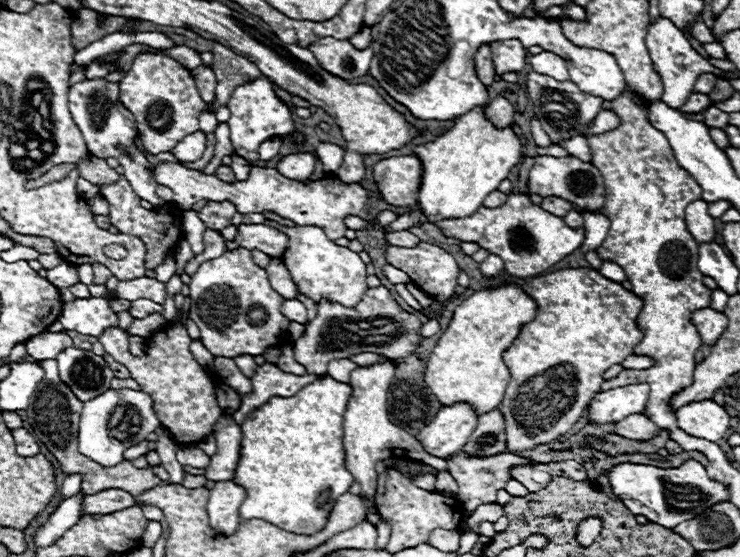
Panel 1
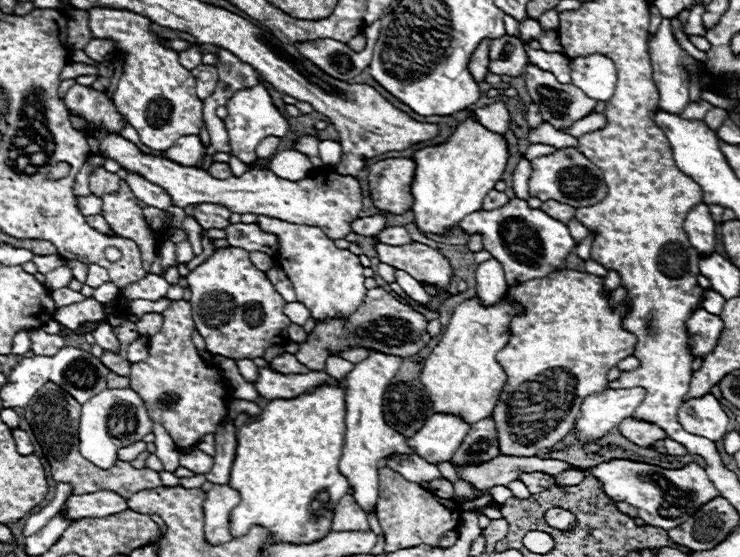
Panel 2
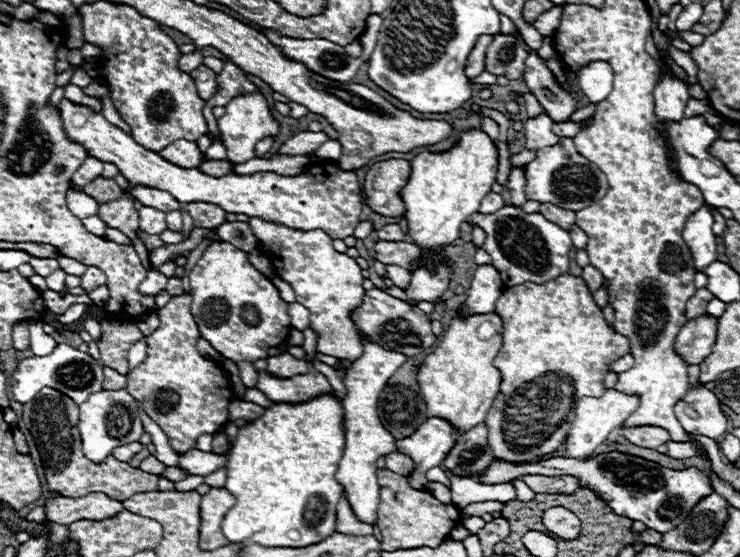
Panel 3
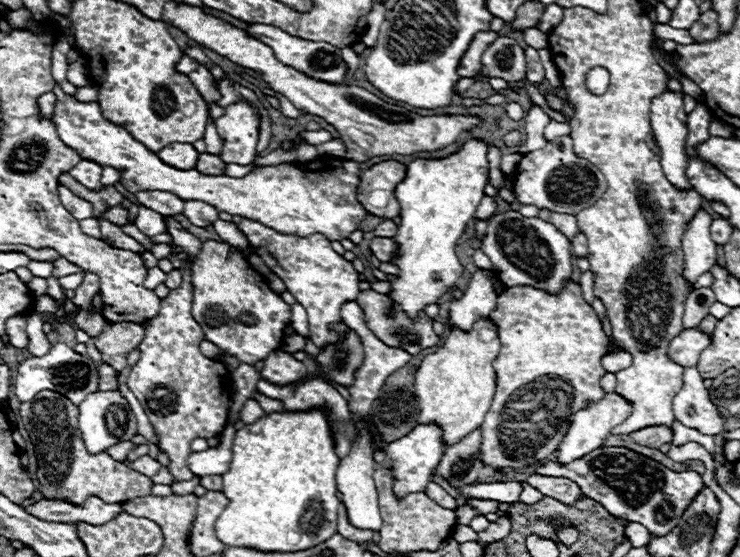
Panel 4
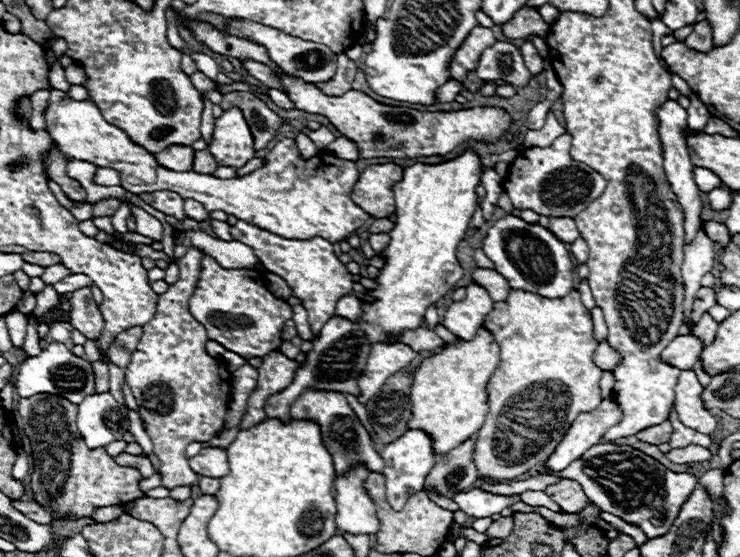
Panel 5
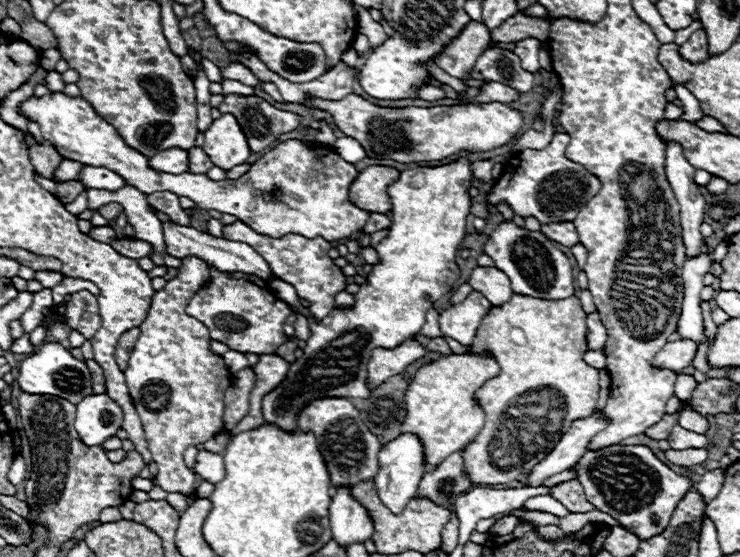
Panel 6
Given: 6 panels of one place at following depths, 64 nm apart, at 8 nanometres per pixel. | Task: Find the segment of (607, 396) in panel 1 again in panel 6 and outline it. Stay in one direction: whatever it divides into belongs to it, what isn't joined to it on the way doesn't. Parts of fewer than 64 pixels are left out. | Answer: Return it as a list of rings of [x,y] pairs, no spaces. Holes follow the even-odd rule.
[[[600,412],[592,414],[584,420],[576,420],[572,424],[572,428],[568,428],[568,432],[554,446],[554,450],[540,464],[536,464],[536,468],[532,468],[532,472],[528,472],[526,484],[540,486],[546,478],[578,464],[578,460],[586,452],[588,440],[592,440],[592,436],[598,434],[604,426],[606,426],[606,422],[600,420]]]

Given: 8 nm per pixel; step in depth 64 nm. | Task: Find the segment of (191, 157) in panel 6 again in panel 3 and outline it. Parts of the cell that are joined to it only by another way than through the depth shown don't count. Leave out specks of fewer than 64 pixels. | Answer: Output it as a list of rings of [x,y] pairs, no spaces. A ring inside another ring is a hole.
[[[204,158],[198,168],[202,172],[210,174],[210,176],[224,176],[224,174],[230,174],[232,172],[230,162],[226,162],[226,160],[208,160],[208,158]]]

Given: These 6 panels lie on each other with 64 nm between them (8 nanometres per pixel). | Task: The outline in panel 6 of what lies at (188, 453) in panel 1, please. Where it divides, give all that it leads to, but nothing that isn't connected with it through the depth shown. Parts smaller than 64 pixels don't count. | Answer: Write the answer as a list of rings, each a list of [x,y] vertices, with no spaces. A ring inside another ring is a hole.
[[[198,452],[196,456],[196,464],[194,464],[194,472],[200,480],[206,480],[206,482],[220,482],[224,478],[224,460],[220,454],[214,454],[214,452]]]

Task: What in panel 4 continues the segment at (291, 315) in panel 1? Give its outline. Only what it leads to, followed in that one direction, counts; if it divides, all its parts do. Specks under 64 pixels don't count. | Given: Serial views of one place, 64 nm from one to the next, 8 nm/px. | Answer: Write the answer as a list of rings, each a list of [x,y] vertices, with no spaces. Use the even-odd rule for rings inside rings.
[[[296,302],[296,304],[292,304],[290,308],[292,308],[292,328],[294,328],[300,336],[306,338],[310,332],[308,332],[308,316],[306,316],[304,306]]]

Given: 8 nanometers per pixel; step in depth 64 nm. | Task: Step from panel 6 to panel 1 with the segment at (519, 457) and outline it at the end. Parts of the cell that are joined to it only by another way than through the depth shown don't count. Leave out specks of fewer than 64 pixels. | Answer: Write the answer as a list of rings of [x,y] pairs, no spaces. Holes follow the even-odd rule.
[[[566,268],[550,272],[546,276],[524,282],[522,290],[536,302],[538,308],[534,320],[520,328],[516,340],[502,354],[502,360],[510,370],[510,384],[500,404],[508,452],[534,450],[538,444],[550,444],[566,434],[584,414],[590,398],[600,392],[604,382],[602,374],[612,364],[620,364],[624,356],[630,356],[634,346],[642,340],[642,332],[634,324],[642,310],[642,300],[636,294],[624,290],[620,284],[604,278],[596,270]]]

